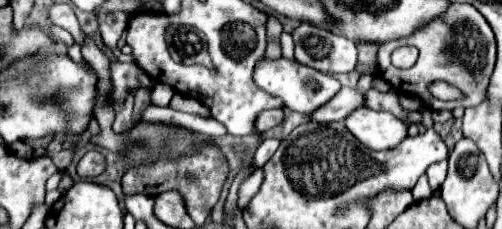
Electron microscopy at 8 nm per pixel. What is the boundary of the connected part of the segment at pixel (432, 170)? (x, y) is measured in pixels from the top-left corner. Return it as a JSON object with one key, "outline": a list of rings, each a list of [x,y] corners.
{"outline":[[[447,160],[437,162],[437,164],[431,164],[427,168],[427,178],[429,178],[429,184],[431,184],[433,190],[439,190],[439,186],[445,180],[445,174],[447,174]]]}

